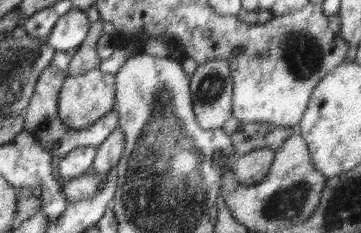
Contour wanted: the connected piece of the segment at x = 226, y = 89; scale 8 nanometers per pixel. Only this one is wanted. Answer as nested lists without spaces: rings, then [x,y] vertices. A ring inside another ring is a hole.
[[[228,60],[199,65],[189,77],[196,121],[203,130],[221,128],[231,116],[233,79]]]

